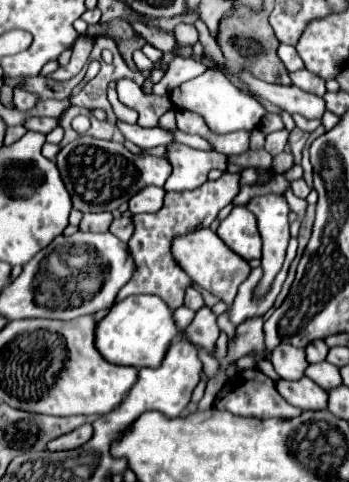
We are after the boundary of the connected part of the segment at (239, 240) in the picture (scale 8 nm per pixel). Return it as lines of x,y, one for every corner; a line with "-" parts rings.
233,207
229,217
221,221
217,235
237,255
245,259
261,259
261,235
255,215
247,207

